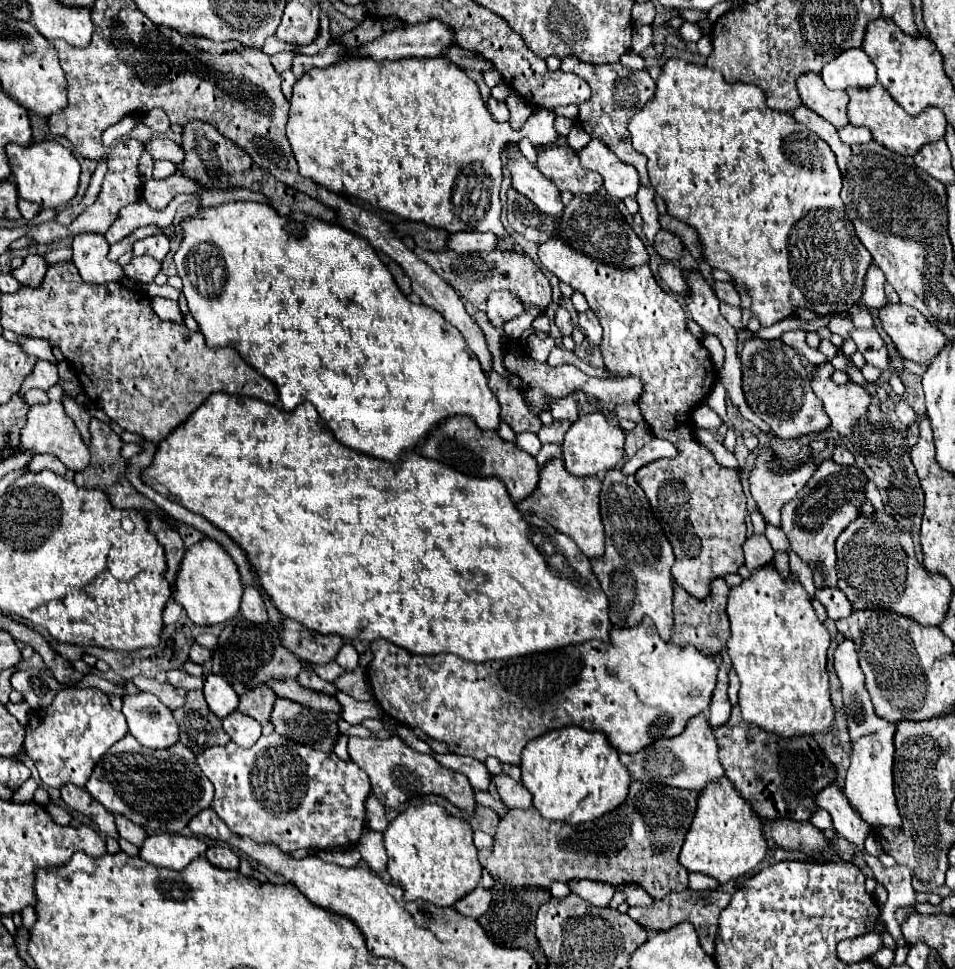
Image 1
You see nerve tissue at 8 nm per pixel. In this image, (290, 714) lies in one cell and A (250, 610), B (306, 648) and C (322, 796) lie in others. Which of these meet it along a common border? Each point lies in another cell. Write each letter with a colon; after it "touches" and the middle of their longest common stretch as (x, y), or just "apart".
A: apart
B: apart
C: touches (302, 743)

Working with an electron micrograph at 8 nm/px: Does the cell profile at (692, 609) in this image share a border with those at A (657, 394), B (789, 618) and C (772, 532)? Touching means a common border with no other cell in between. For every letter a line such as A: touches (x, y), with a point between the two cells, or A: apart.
A: touches (692, 593)
B: touches (727, 617)
C: apart

